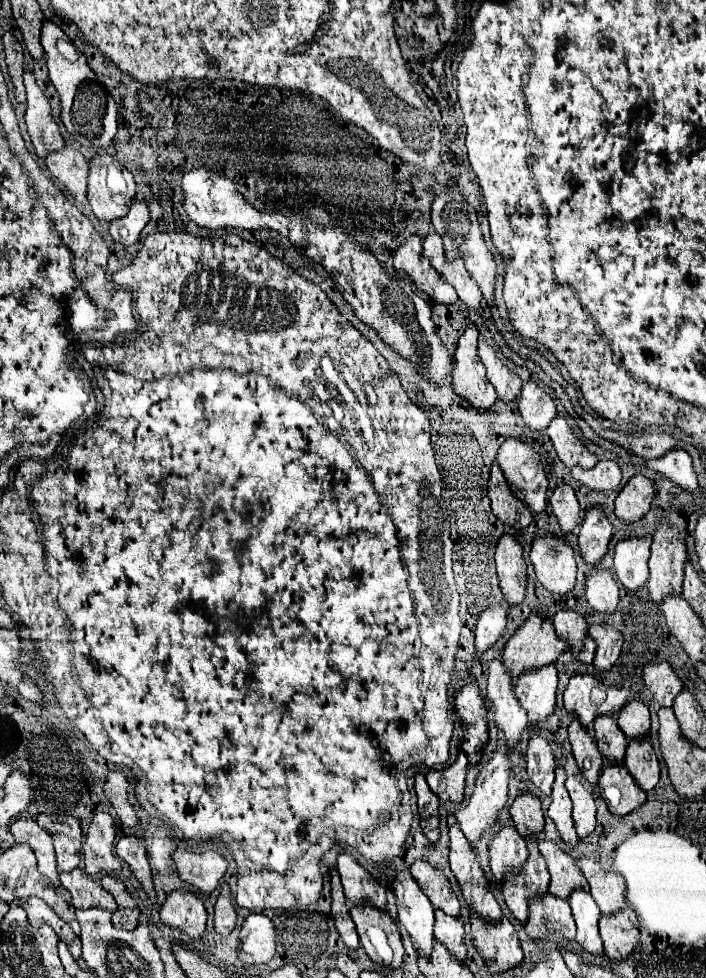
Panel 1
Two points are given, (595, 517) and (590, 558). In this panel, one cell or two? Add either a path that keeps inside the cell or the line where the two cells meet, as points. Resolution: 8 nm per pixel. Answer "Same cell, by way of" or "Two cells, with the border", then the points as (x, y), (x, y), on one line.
Same cell, by way of (588, 525)

